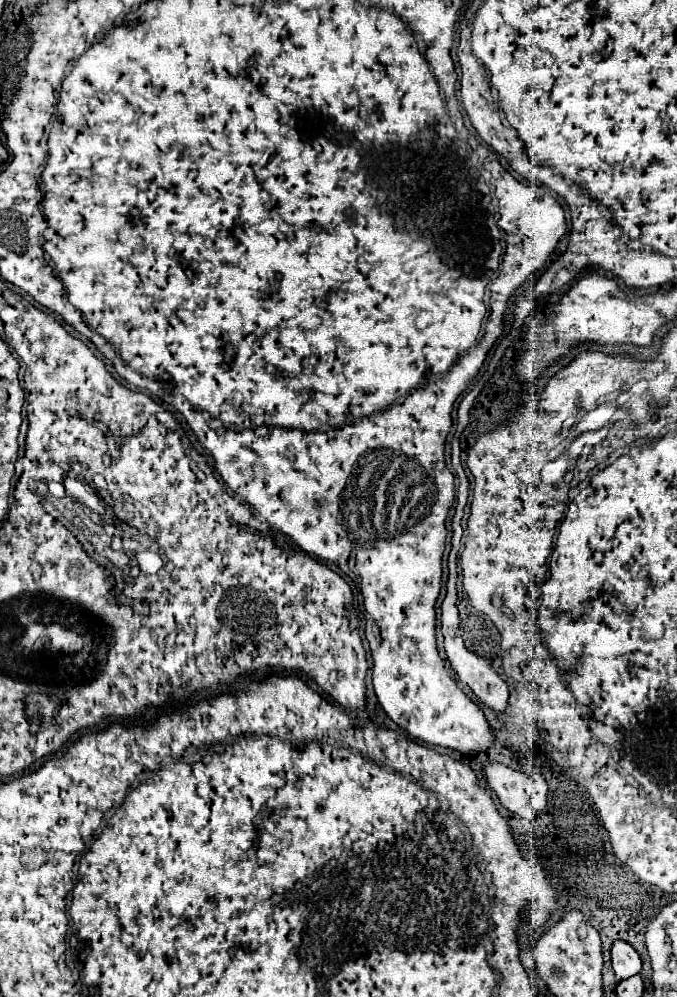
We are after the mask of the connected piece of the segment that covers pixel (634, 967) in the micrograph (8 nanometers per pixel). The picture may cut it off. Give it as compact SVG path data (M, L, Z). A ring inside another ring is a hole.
M620 939L614 941L610 955L612 955L612 967L614 967L618 981L636 975L642 967L642 961L640 961L636 949L626 941L620 941Z

